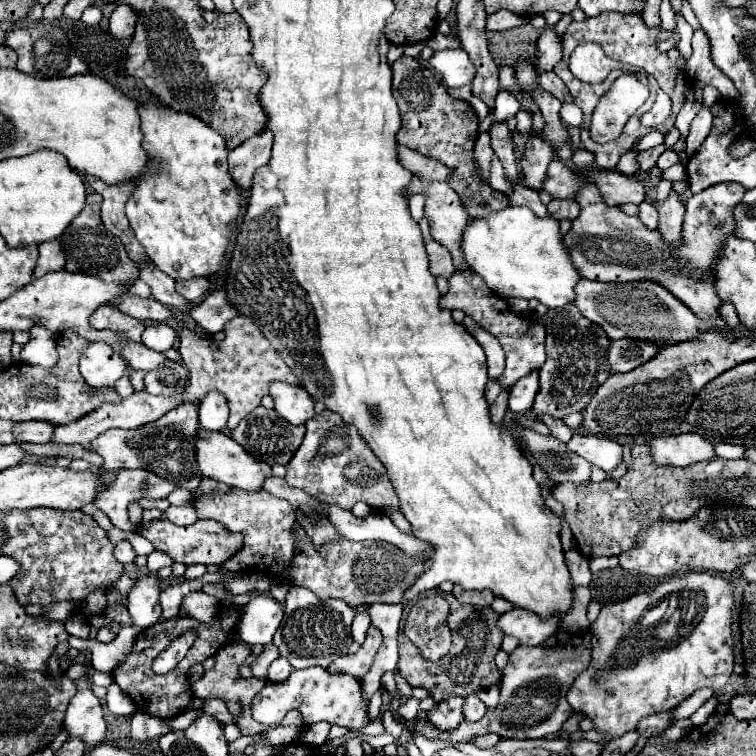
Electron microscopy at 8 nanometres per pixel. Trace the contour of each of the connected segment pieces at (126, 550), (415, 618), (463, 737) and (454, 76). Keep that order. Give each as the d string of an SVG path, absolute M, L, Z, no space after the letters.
M120 542L118 546L114 546L114 558L122 564L130 564L130 562L134 562L136 552L128 542Z
M432 594L418 598L406 618L404 634L420 648L422 656L430 662L440 660L450 650L450 630L446 626L448 602L444 596Z
M518 646L510 654L510 662L504 668L504 678L500 682L500 702L494 710L488 710L480 722L462 722L456 730L450 732L436 730L436 726L420 716L416 716L414 720L406 720L400 716L400 722L410 732L420 732L426 738L444 740L450 744L470 742L474 736L488 732L496 732L506 738L544 738L556 734L572 714L566 692L570 690L576 676L588 668L588 664L590 648L586 646L572 646L572 654L568 646Z
M462 48L438 50L430 58L430 64L436 68L436 72L444 78L446 86L450 88L462 88L466 84L472 84L472 78L476 74L472 60Z

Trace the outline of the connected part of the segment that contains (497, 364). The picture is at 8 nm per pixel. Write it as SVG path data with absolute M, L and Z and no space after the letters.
M466 316L462 324L464 324L464 328L480 342L480 346L482 346L484 352L486 352L486 360L488 360L488 378L490 378L490 380L500 378L502 372L504 372L504 352L502 352L500 342L498 342L492 334L488 334L482 326L478 326L470 316Z

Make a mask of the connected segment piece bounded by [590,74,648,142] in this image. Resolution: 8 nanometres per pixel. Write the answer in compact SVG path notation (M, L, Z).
M622 74L594 108L590 120L590 138L594 142L618 138L628 118L646 102L646 98L648 86L644 86L634 74Z

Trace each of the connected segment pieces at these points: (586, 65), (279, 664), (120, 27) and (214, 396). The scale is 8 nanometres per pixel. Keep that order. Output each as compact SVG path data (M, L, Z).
M596 42L582 43L570 56L570 70L584 82L602 82L611 71L621 68L622 63L610 60Z
M280 656L280 658L276 658L276 660L270 664L270 668L268 668L268 680L270 680L270 682L284 682L284 678L288 678L290 670L292 670L290 662Z
M118 6L110 16L110 32L116 38L128 38L136 28L136 12L130 6Z
M210 392L200 402L200 416L198 416L200 428L208 432L222 432L226 430L226 420L228 420L226 398L220 392Z

